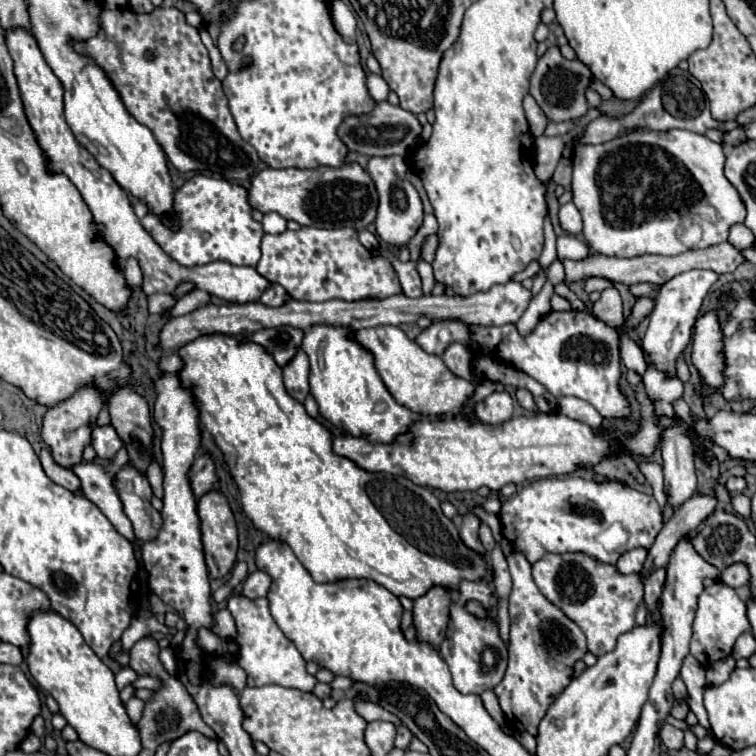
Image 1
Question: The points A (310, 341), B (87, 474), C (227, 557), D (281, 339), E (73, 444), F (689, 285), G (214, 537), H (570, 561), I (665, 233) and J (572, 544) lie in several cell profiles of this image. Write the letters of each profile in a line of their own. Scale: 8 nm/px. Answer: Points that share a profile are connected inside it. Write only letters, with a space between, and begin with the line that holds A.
A
B
C G
D
E
F
H
I
J

